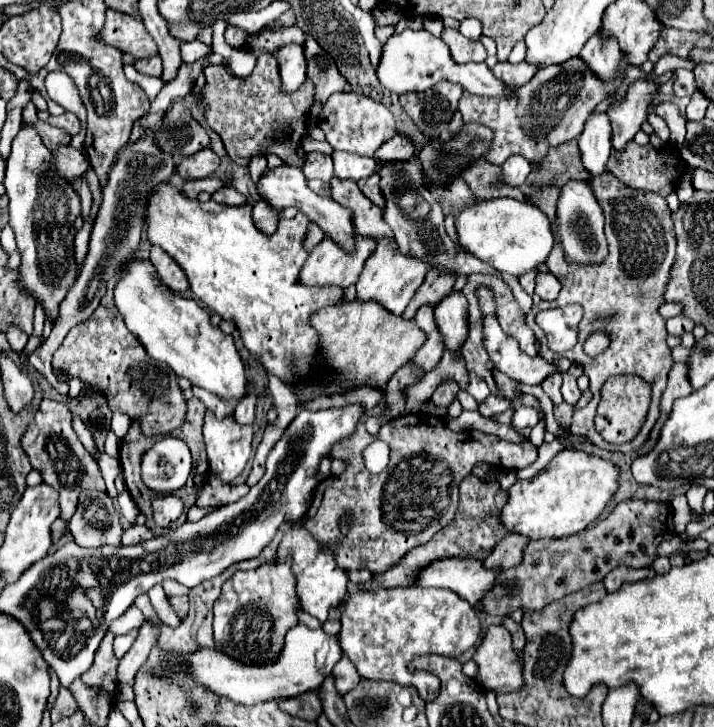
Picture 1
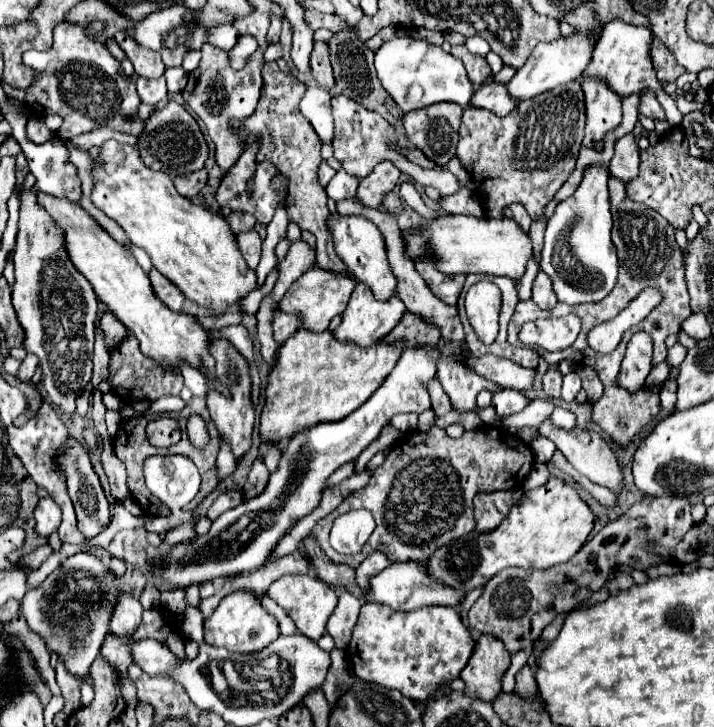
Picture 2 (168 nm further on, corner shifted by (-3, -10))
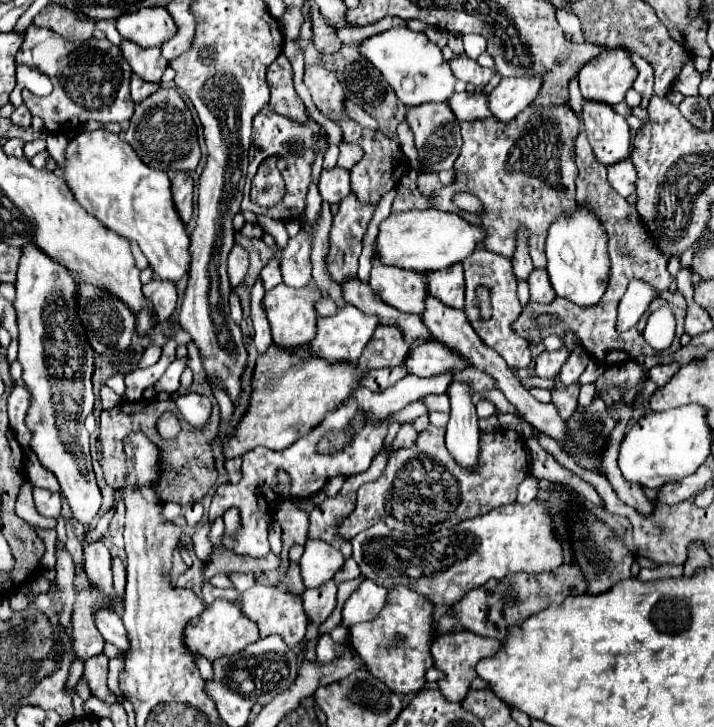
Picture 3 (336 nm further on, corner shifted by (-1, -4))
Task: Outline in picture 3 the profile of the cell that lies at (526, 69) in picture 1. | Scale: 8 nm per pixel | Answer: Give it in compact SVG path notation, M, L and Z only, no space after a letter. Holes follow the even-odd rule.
M465 90L461 94L453 94L453 98L449 98L447 104L451 106L457 120L477 120L477 118L491 116L487 94L481 94L481 92L467 92Z

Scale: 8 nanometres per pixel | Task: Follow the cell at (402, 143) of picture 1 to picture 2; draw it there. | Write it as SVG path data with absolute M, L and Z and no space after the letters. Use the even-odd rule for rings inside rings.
M381 162L367 178L359 182L355 198L367 208L383 210L383 198L387 196L387 192L395 188L397 180L399 180L399 170L391 162Z

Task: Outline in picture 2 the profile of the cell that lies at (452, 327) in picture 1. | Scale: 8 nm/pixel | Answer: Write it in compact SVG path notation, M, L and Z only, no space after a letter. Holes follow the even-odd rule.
M439 340L439 358L437 358L437 378L451 400L453 410L471 412L475 410L477 394L487 388L494 394L503 388L489 380L479 378L463 364L463 350L467 350L465 342L447 342Z

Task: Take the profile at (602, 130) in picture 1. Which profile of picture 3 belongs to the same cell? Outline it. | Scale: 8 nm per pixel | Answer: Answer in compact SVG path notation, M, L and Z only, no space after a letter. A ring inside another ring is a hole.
M587 202L577 204L569 214L557 216L557 220L549 226L549 234L545 240L547 272L557 296L567 298L579 306L593 306L601 300L607 290L611 268L607 242L609 236L605 232L605 226Z

